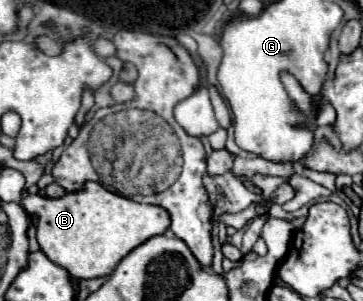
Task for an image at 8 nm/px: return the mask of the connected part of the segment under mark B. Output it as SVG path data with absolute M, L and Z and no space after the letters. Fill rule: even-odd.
M89 182L85 190L55 200L37 194L23 196L21 206L37 218L37 240L47 258L77 280L109 276L133 248L163 234L171 222L163 208L133 202L97 182Z

